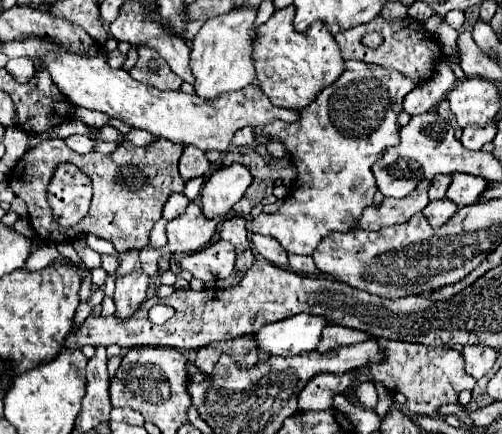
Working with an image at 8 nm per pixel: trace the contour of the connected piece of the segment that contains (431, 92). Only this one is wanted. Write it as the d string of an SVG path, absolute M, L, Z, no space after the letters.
M439 61L435 77L425 81L423 85L417 85L405 99L403 99L403 111L409 115L421 115L431 111L453 87L457 77L449 69L447 61Z

